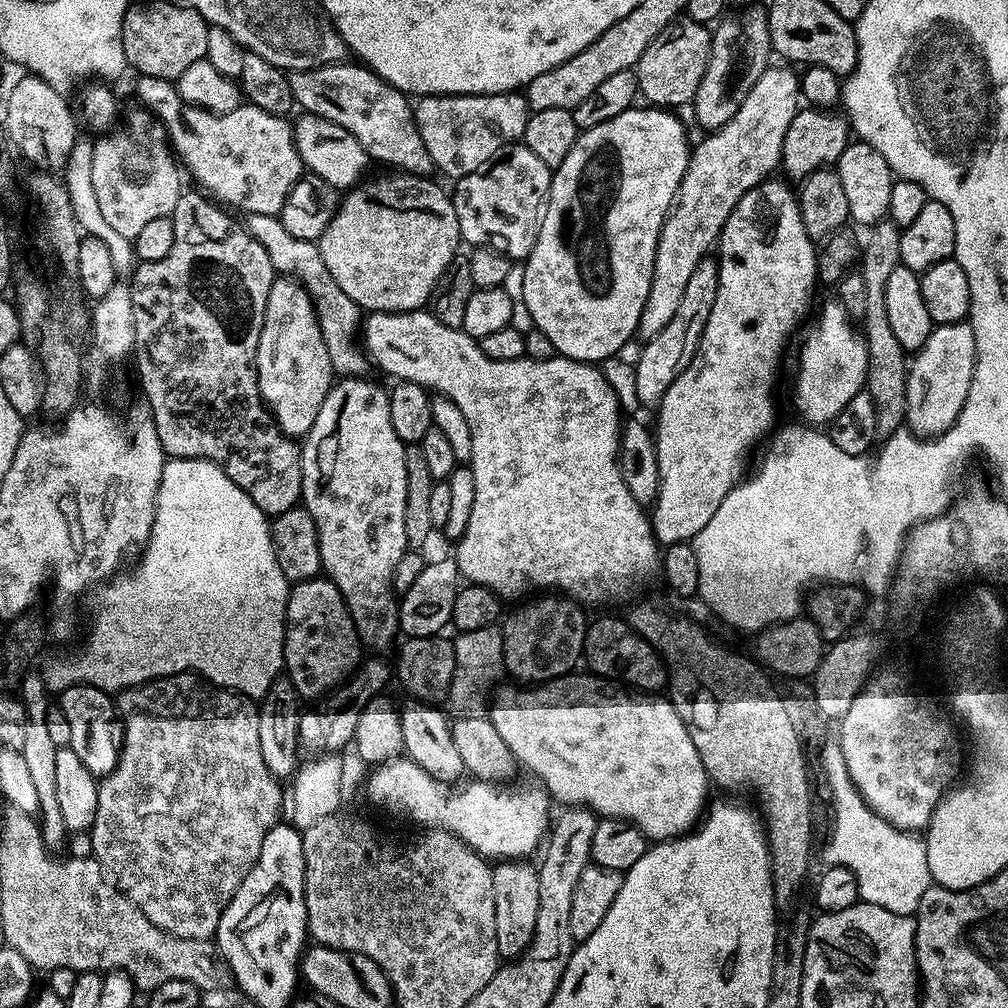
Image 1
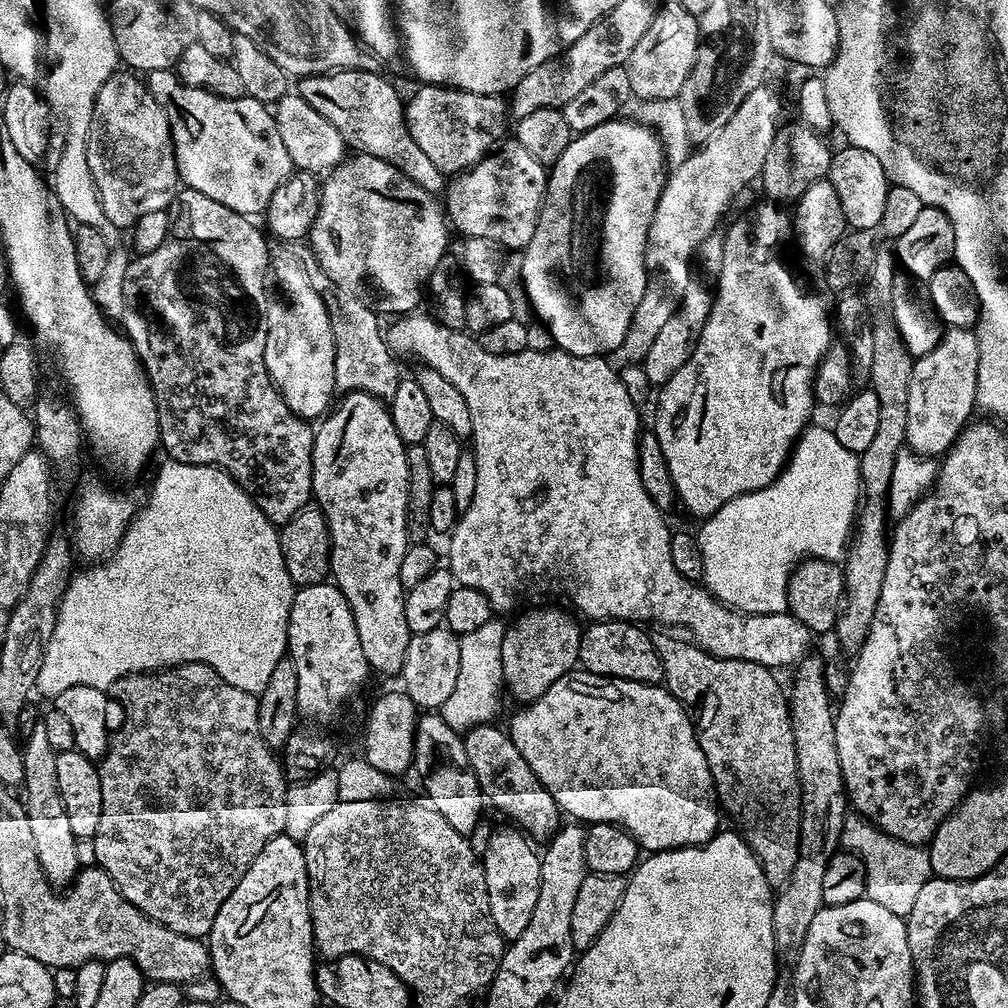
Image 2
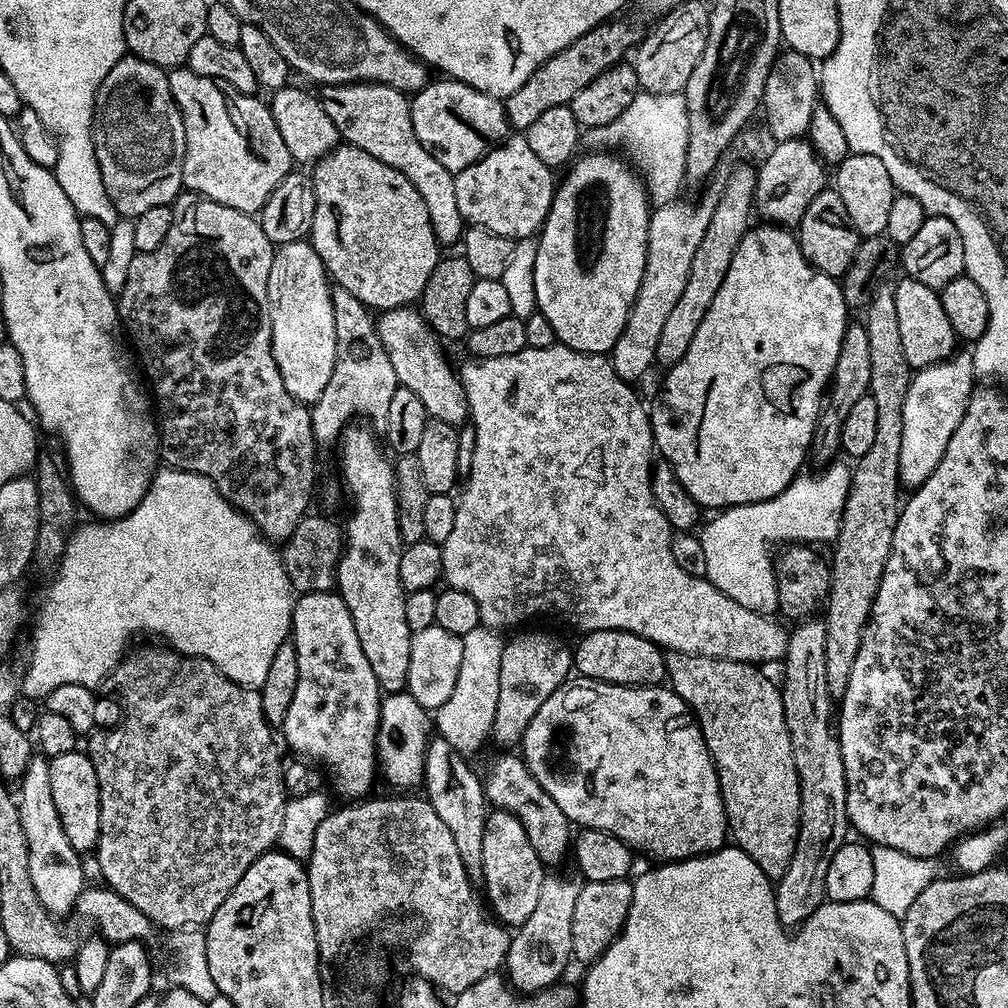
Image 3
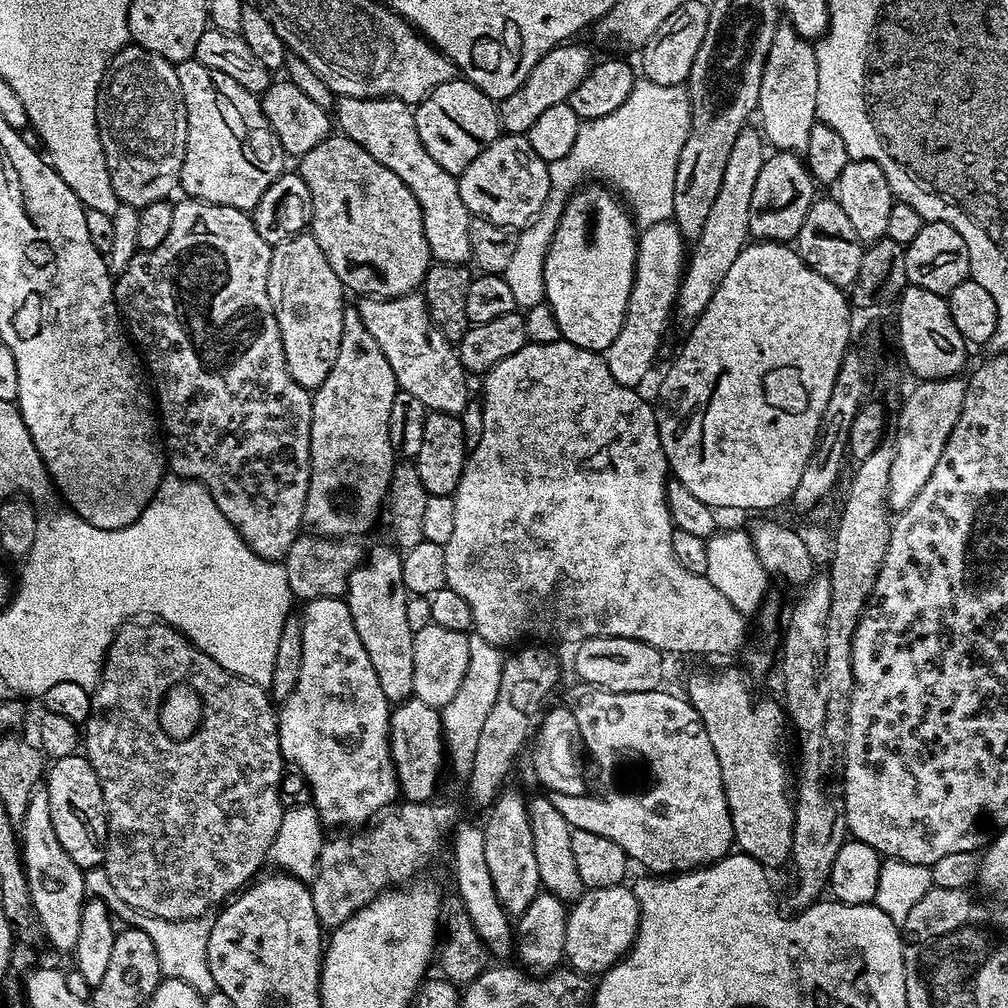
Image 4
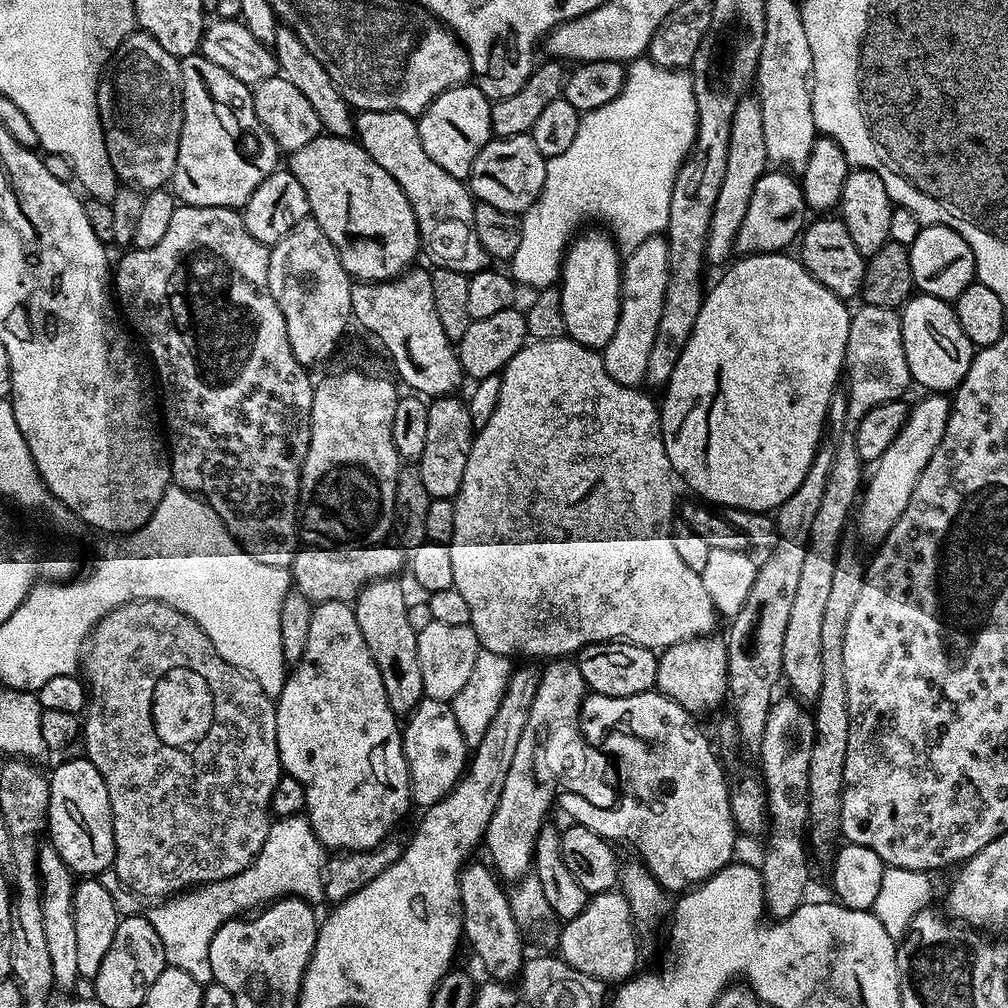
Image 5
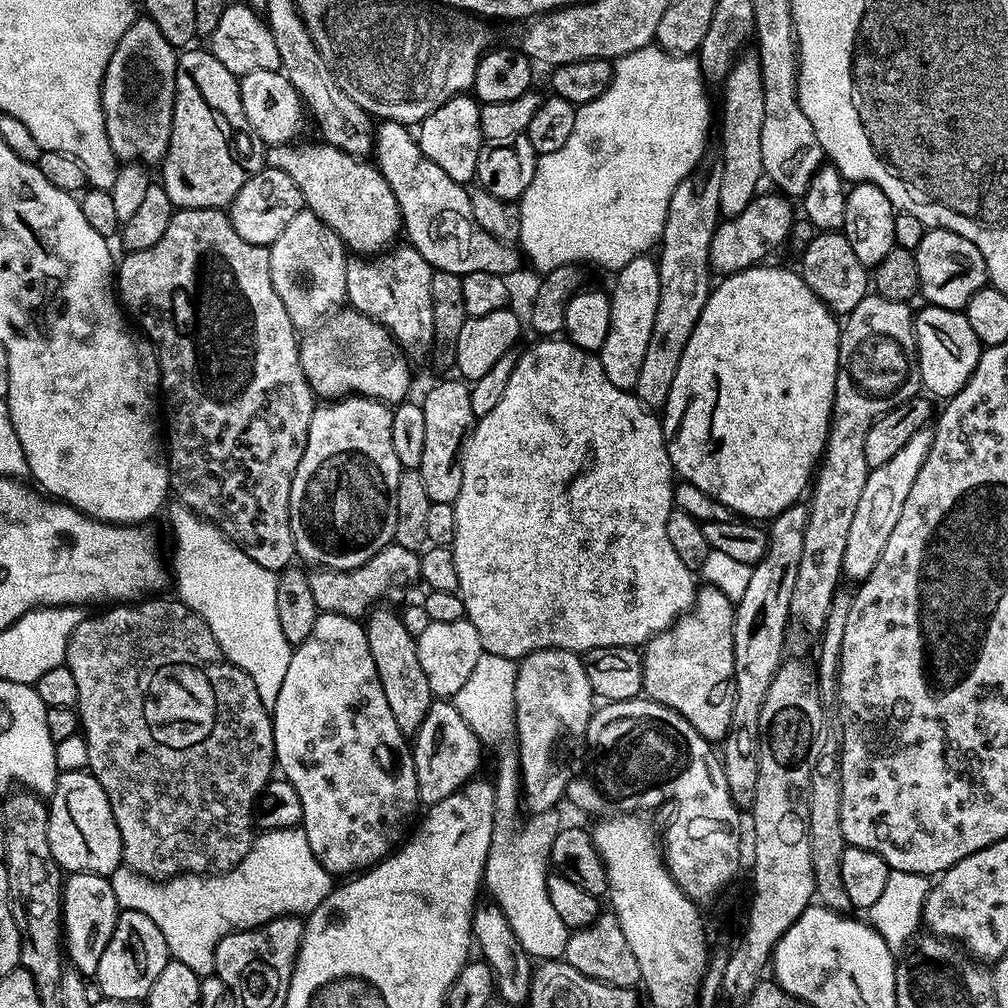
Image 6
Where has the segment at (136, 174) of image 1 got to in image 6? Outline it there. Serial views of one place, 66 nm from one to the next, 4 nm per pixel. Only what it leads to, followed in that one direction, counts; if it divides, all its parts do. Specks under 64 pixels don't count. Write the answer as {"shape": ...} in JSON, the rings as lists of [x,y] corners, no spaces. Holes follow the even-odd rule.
{"shape":[[[137,18],[122,34],[110,62],[106,66],[104,81],[100,87],[102,110],[106,122],[106,138],[110,138],[110,150],[114,150],[117,161],[135,162],[145,166],[159,165],[170,146],[170,134],[174,122],[176,101],[176,57],[177,49],[162,36],[162,30],[147,18]]]}

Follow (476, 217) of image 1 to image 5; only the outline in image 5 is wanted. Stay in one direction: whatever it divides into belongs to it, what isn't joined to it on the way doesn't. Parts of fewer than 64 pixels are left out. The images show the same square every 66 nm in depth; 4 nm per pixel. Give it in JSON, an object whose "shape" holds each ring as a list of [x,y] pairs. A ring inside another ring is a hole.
{"shape":[[[531,135],[493,138],[486,146],[482,146],[478,158],[474,158],[472,172],[466,177],[466,183],[479,203],[494,206],[494,210],[522,214],[535,202],[542,190],[542,182],[546,182],[545,159],[545,156],[538,154],[538,146],[534,146]]]}

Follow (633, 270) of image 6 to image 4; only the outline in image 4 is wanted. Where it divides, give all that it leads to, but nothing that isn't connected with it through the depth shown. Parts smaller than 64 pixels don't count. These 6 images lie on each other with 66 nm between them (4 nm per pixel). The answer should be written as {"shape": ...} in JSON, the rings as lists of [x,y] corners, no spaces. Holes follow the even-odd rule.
{"shape":[[[675,223],[655,224],[639,233],[634,282],[630,286],[630,298],[626,302],[626,318],[622,322],[622,330],[618,330],[618,338],[614,338],[608,351],[603,353],[614,382],[627,388],[639,389],[640,383],[647,378],[648,371],[660,352],[668,319],[673,319],[676,296],[680,293],[680,279],[685,267],[686,241],[684,235],[676,229]]]}

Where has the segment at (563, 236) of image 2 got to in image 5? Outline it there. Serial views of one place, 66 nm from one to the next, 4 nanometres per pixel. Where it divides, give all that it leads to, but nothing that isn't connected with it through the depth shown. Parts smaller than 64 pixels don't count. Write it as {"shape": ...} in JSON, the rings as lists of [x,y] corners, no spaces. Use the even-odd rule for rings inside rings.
{"shape":[[[581,231],[569,244],[562,261],[558,287],[567,339],[587,348],[603,350],[610,338],[614,338],[614,326],[618,326],[622,256],[611,235],[599,231]]]}

